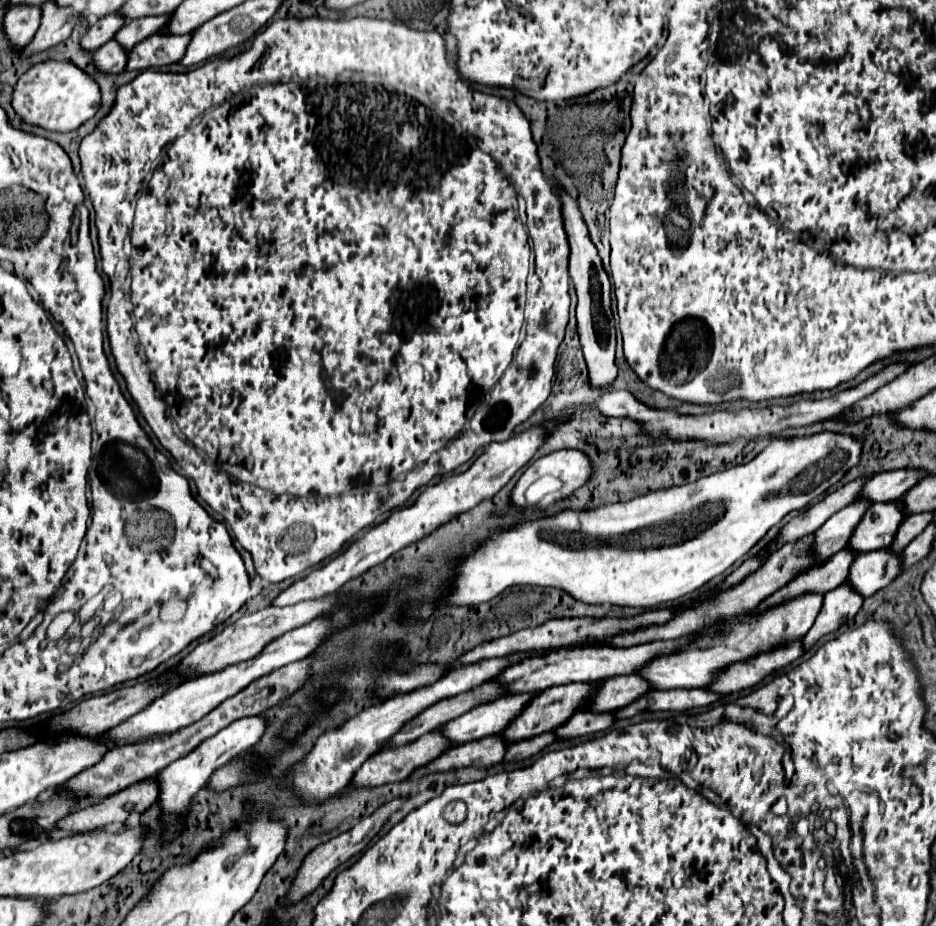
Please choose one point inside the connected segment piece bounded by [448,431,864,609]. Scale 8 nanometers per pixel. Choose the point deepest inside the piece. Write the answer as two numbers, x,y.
659,547

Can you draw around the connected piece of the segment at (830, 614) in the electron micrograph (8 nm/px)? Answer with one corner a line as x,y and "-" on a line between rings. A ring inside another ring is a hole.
842,583
836,587
836,591
828,591
828,595
824,595
824,607
816,617
816,623
808,635
804,635
804,649
810,649
822,635
836,631
840,625
850,621
862,607
862,601
864,597
860,597
850,583

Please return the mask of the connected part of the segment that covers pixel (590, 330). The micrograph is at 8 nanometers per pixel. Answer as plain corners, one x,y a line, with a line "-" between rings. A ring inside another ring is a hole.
558,189
558,195
562,199
562,215
564,215
564,227
570,241
570,279
576,287
578,295
578,307
576,307
576,319
578,319
578,333
580,343
584,351
584,359
590,371
590,383
594,387
606,387
616,377
616,365
614,365
614,345
616,345
616,329
614,329
614,317
610,309
610,281
602,267
602,261
598,257
596,247
592,245
588,237
588,229
582,221
582,215
578,211
578,205
574,199
570,199
562,189

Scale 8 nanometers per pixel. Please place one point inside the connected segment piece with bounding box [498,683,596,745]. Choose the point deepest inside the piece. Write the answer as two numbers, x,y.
551,708

